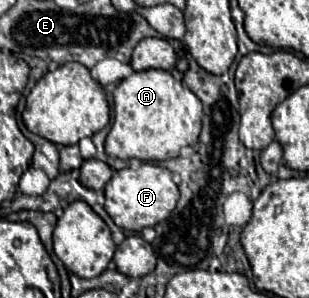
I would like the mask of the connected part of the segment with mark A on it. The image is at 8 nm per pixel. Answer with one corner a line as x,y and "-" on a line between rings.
143,70
119,82
113,92
113,126
105,140
111,158
163,162
177,158
183,146
195,146
201,132
201,100
167,70

